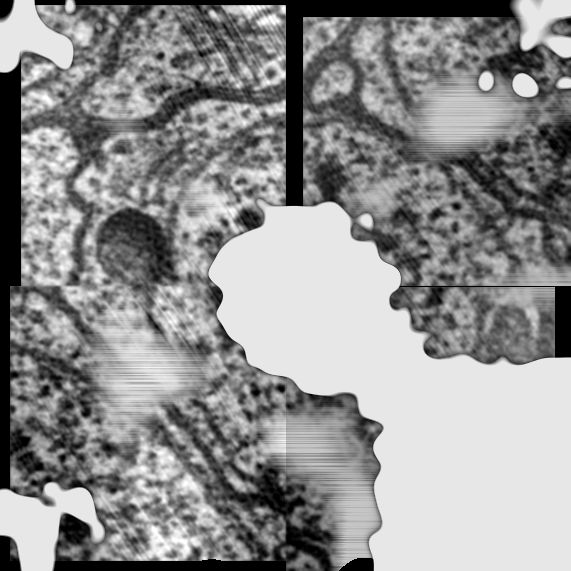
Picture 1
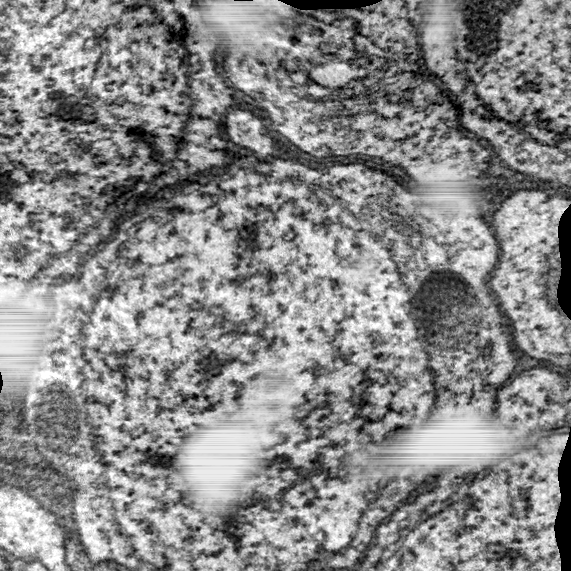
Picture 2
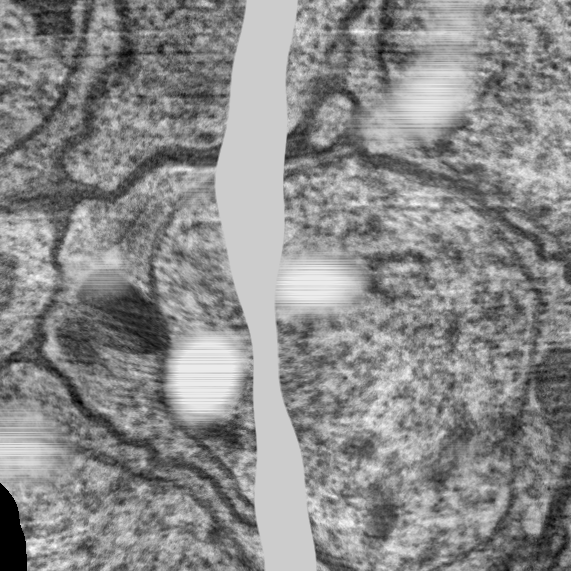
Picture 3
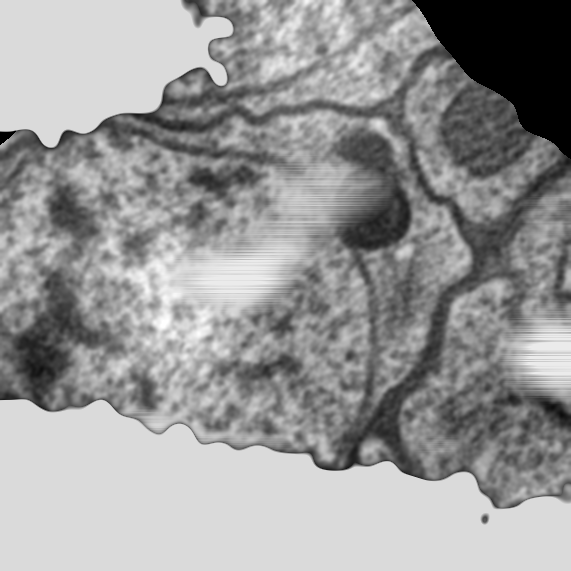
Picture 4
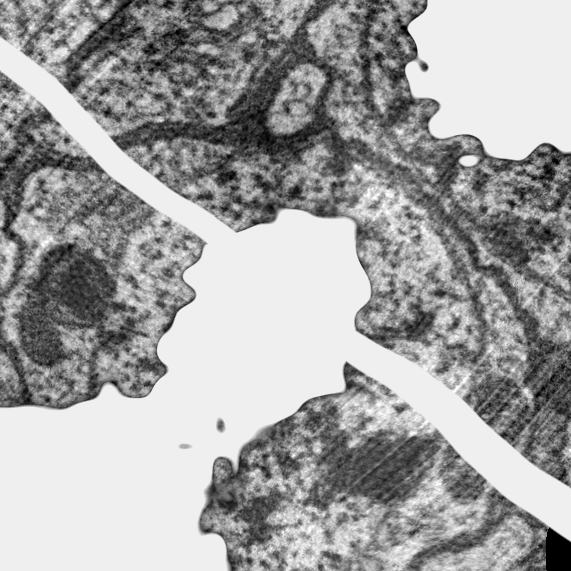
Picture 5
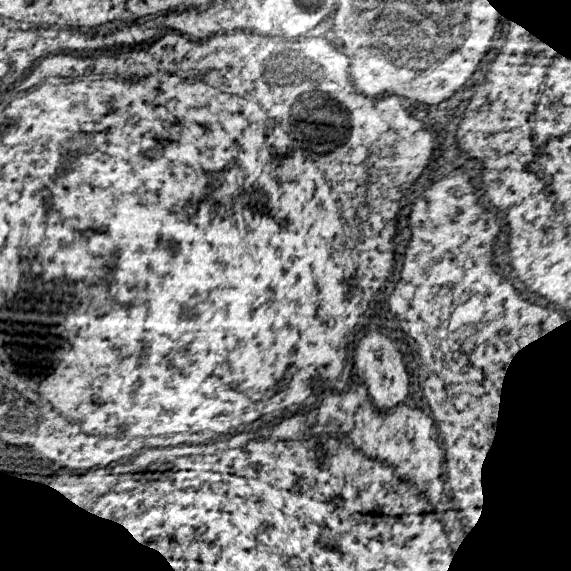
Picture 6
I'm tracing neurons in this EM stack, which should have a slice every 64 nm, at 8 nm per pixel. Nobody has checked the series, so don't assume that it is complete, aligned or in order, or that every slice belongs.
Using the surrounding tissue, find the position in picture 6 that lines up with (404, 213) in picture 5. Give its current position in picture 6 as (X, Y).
(235, 412)

